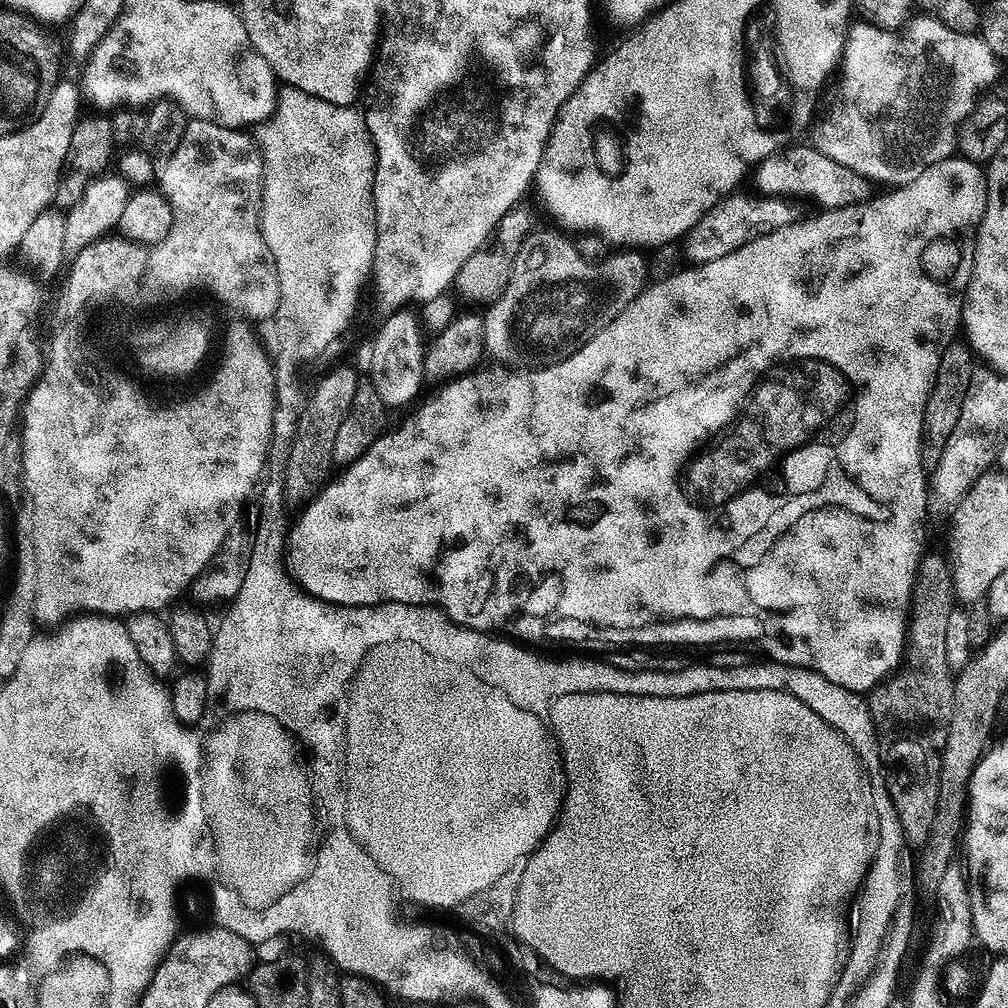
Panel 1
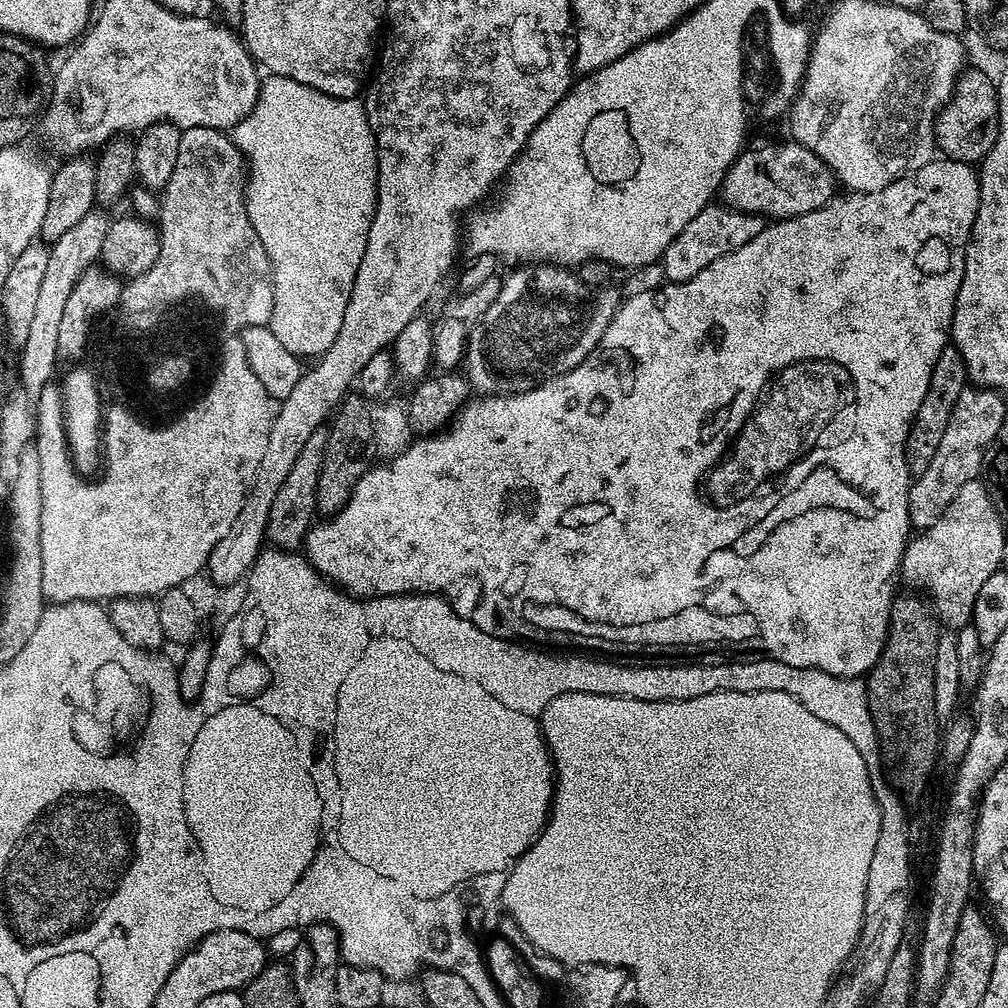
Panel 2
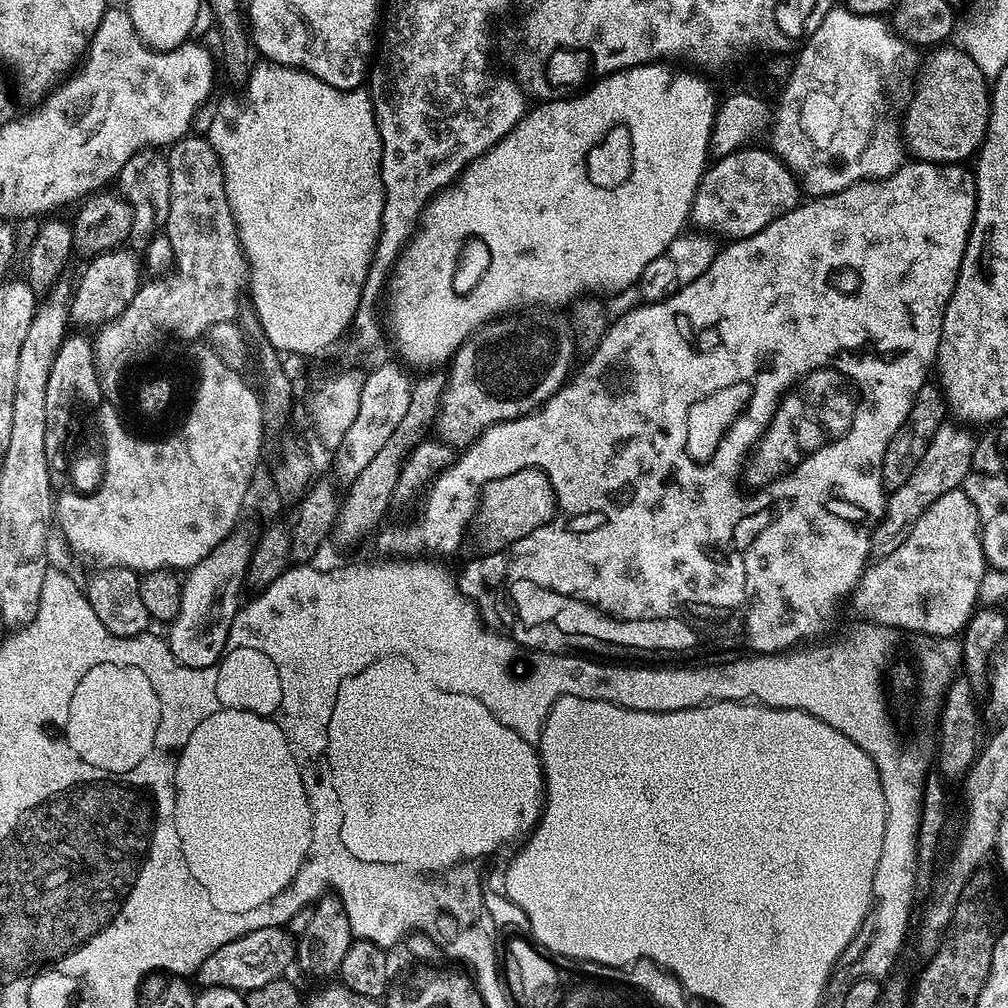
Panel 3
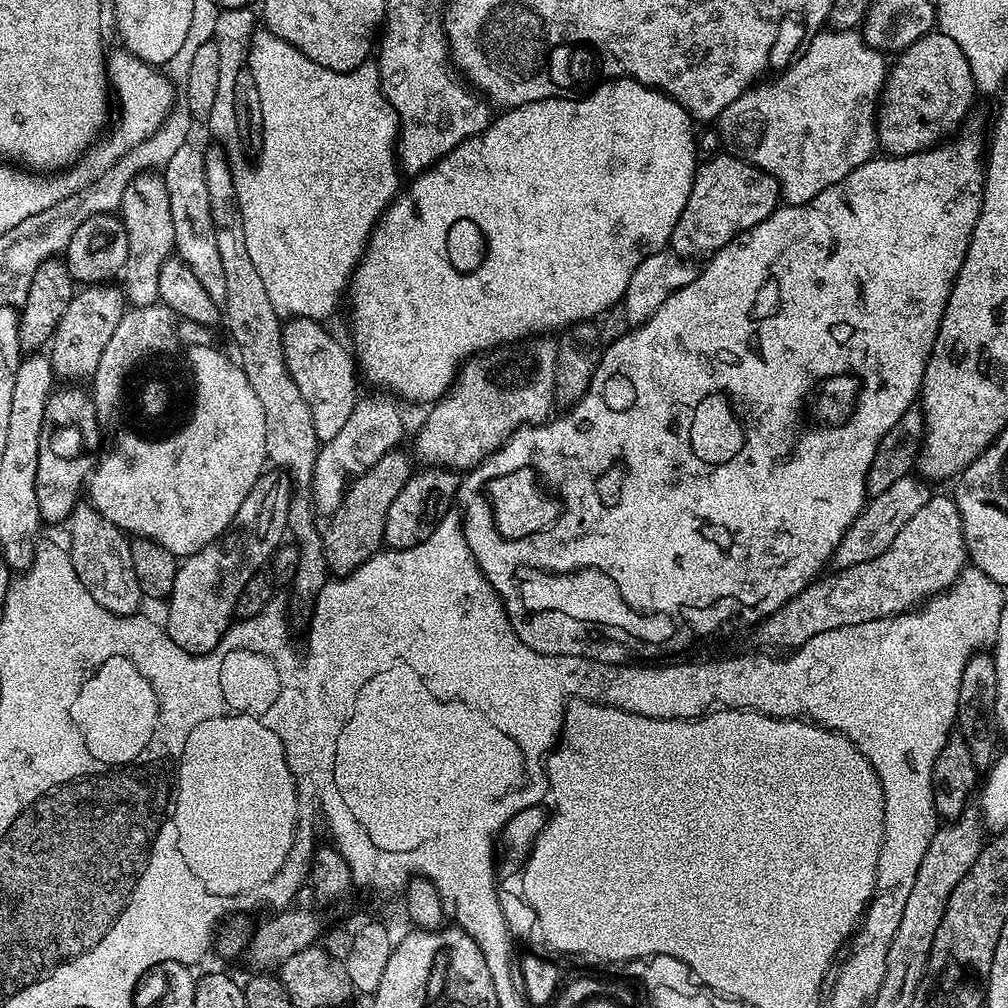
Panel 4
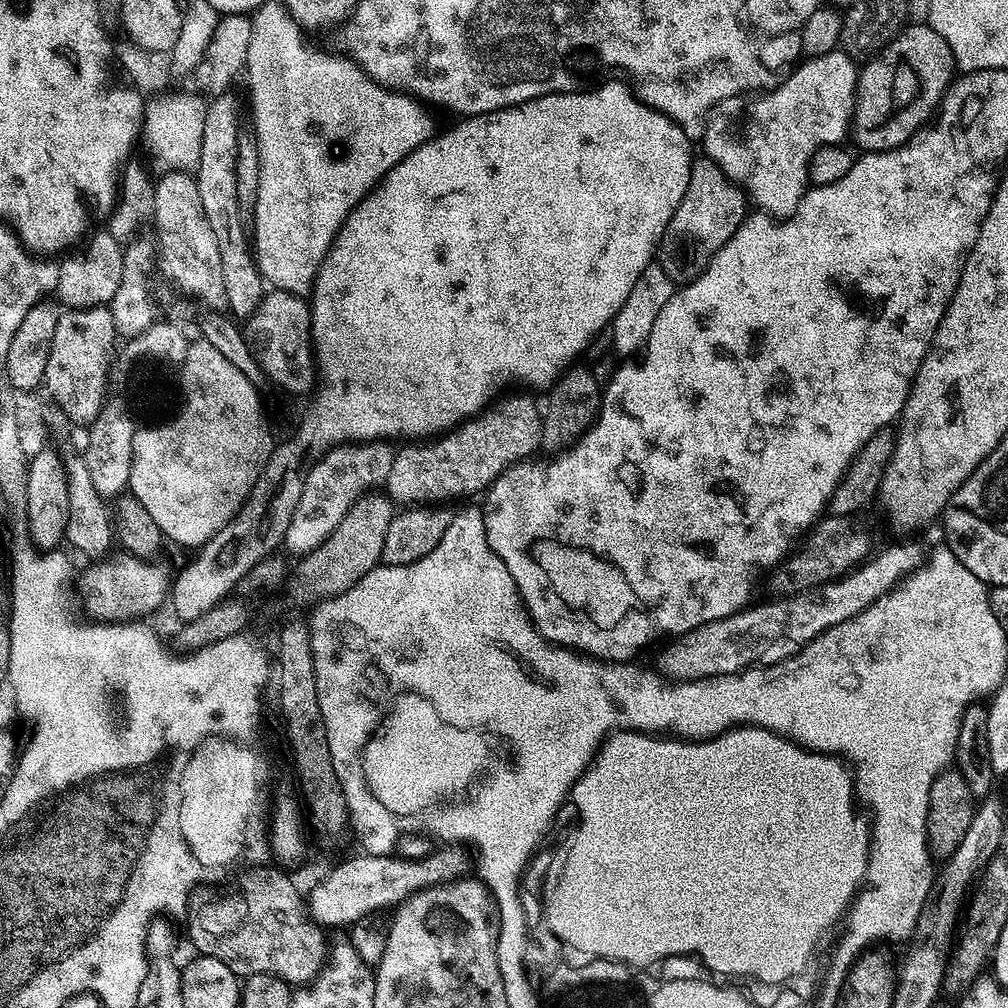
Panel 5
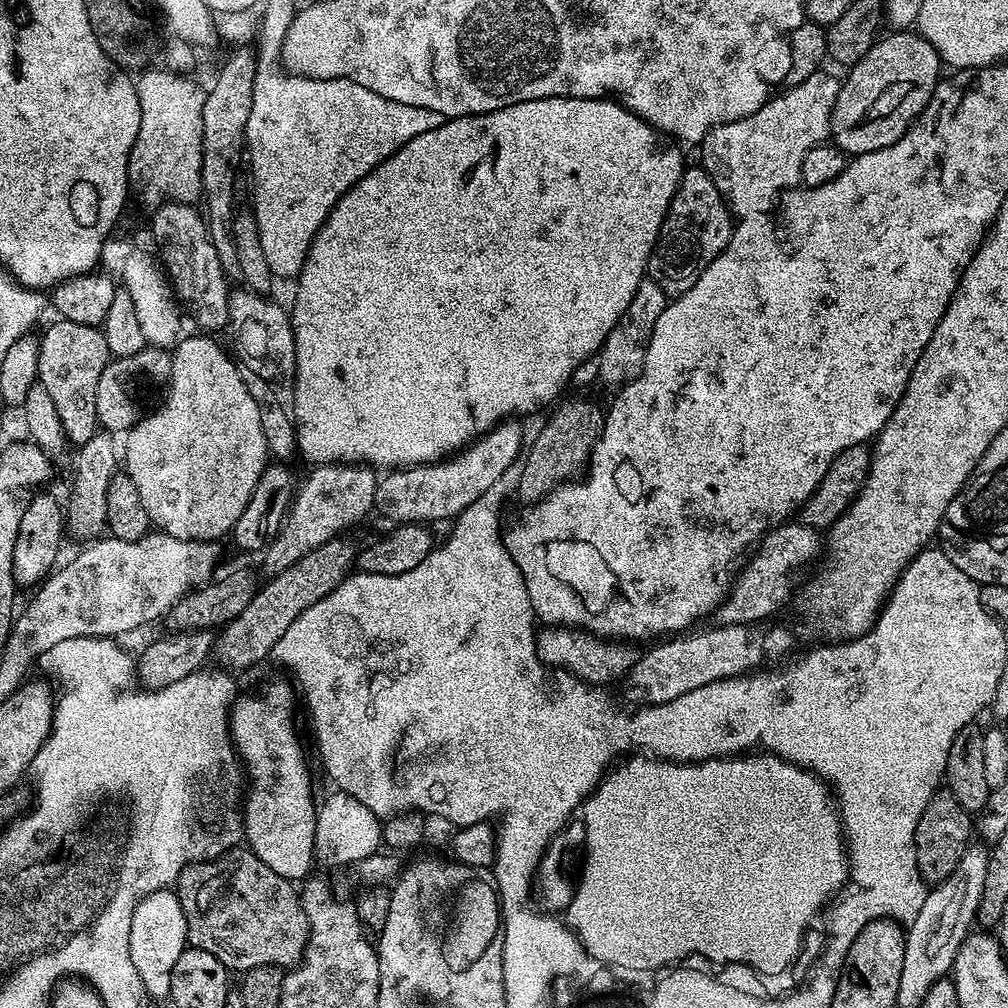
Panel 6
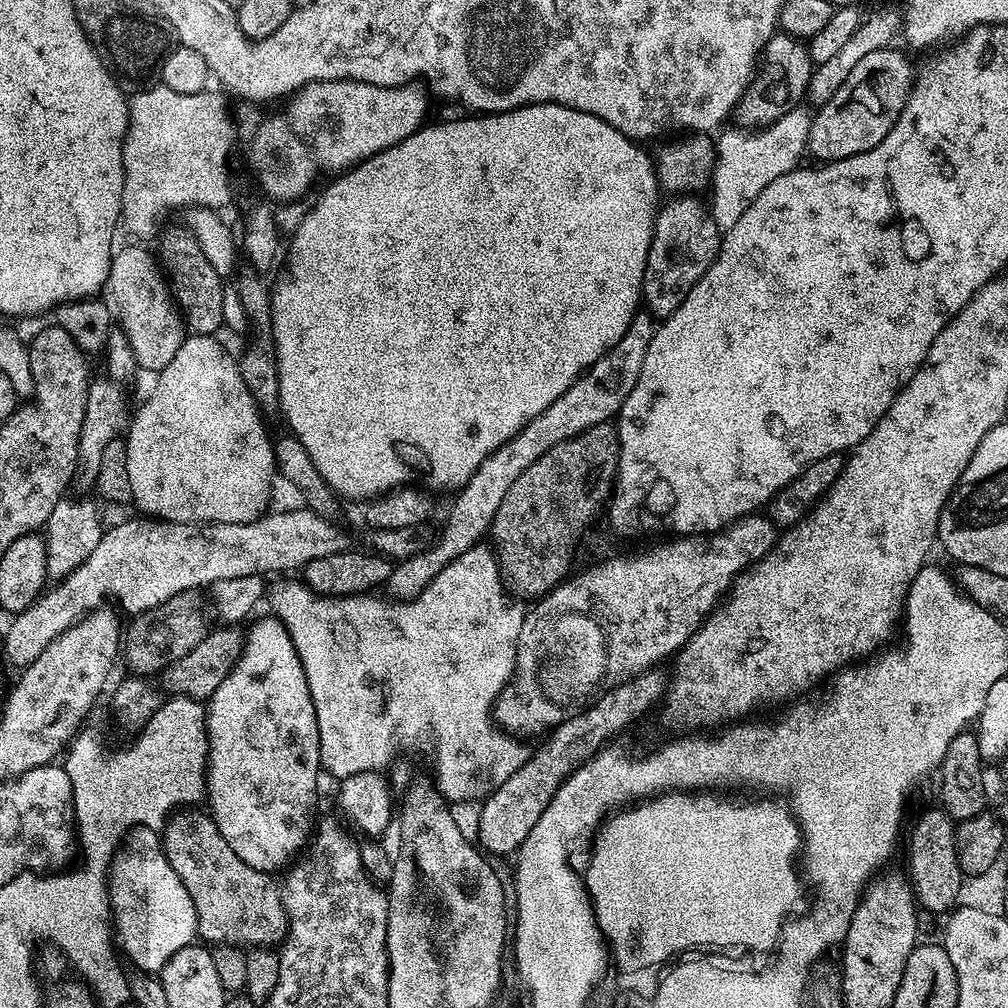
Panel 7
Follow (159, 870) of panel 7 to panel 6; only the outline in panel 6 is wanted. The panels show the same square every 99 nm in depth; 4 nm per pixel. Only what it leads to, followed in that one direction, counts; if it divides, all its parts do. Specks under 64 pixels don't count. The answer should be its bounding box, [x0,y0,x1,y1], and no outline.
[130,888,187,1001]

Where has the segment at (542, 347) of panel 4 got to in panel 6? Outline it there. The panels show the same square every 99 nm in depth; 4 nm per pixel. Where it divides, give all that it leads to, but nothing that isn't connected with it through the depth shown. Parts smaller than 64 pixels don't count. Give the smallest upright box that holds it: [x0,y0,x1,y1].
[376,419,526,525]

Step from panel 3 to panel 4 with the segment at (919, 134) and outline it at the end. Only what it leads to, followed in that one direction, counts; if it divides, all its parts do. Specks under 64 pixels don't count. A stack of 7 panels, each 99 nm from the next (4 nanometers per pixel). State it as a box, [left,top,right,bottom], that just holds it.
[876,30,978,156]

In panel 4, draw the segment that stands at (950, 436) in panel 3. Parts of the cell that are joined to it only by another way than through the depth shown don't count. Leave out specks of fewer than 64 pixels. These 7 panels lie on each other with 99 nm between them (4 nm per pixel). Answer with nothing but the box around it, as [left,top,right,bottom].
[831,474,930,569]

